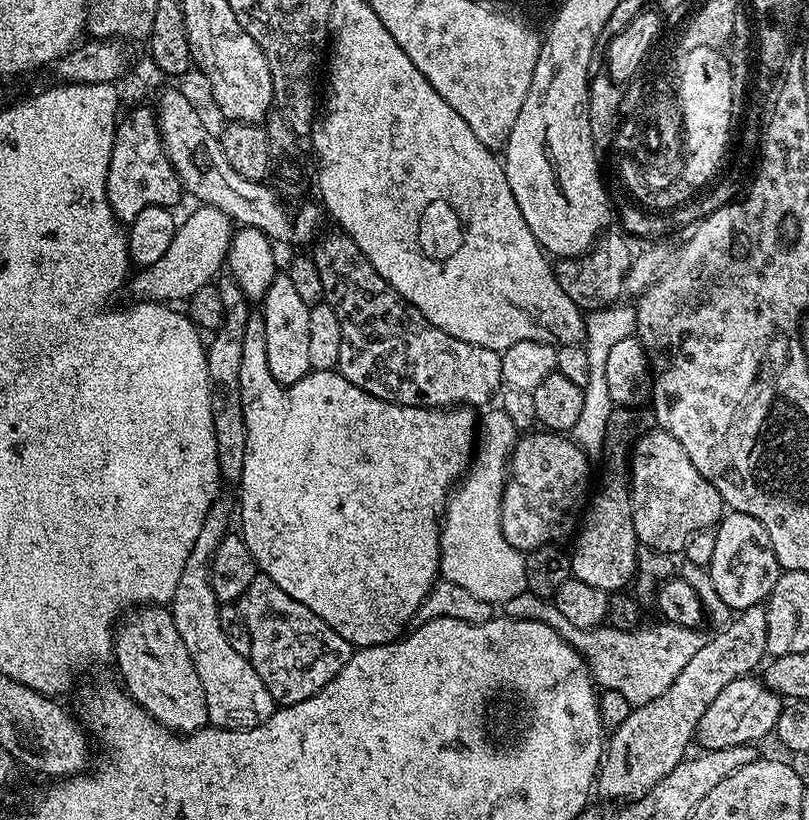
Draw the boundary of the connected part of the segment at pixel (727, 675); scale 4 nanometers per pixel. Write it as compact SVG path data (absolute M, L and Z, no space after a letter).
M755 604L737 616L740 617L725 630L724 636L705 639L698 654L682 666L682 674L674 678L663 694L648 704L633 707L628 717L614 728L613 736L609 740L607 737L606 751L594 781L597 793L638 798L648 792L670 770L674 770L674 766L686 759L688 742L693 741L696 724L702 714L706 714L706 706L710 706L710 702L714 702L730 682L747 677L756 667L761 667L760 659L765 659L768 651L767 611Z

